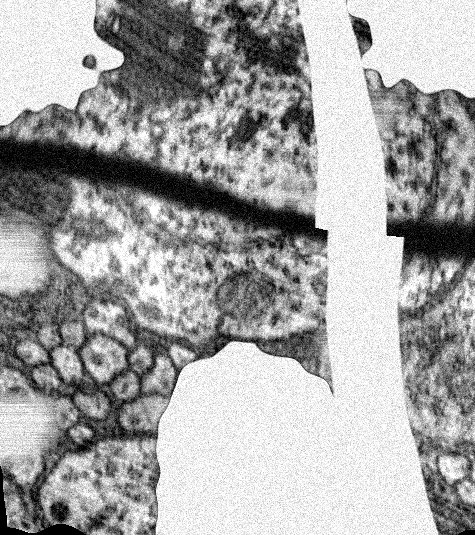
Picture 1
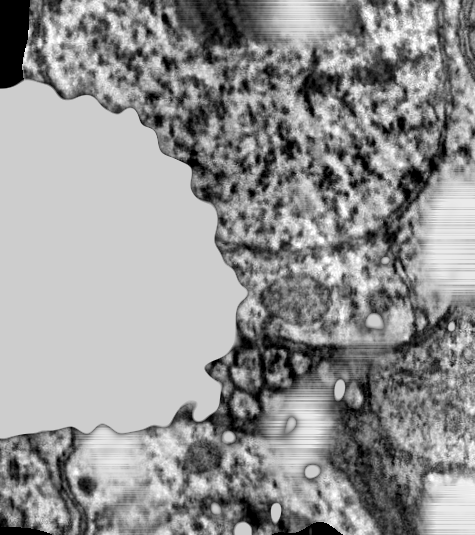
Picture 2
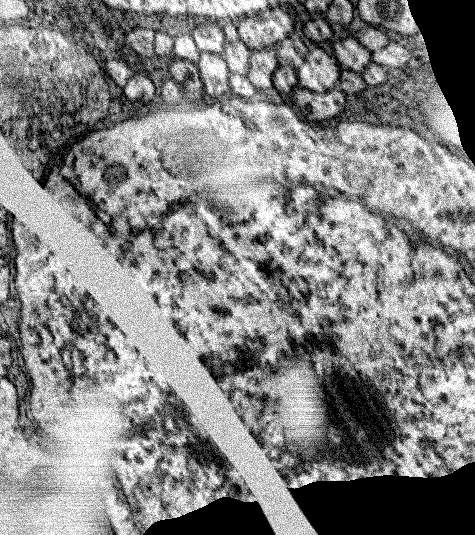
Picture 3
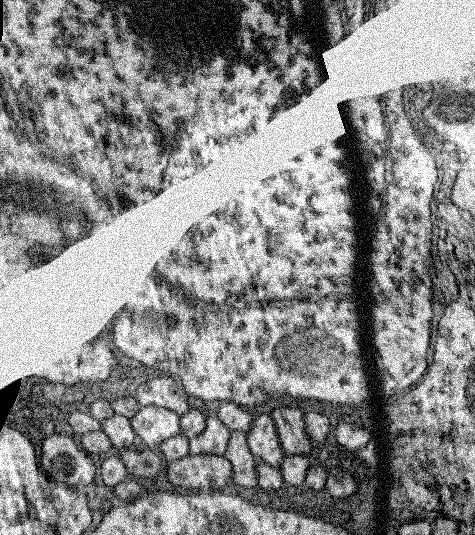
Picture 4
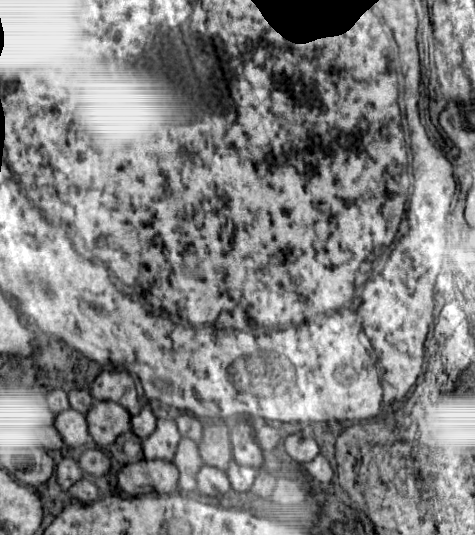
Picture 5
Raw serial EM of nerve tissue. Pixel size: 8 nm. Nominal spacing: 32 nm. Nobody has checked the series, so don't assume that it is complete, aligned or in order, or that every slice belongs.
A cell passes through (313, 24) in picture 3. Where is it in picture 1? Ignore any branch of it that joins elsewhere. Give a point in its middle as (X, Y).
(94, 405)

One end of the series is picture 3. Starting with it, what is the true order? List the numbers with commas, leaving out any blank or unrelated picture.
3, 5, 2, 1, 4

